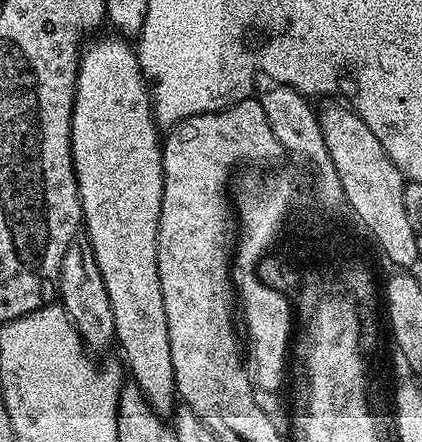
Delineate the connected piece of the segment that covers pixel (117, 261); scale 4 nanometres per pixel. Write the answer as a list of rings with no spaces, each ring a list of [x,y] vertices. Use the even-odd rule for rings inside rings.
[[[118,35],[103,36],[91,45],[82,49],[79,58],[79,73],[75,79],[75,105],[71,115],[71,157],[75,167],[75,177],[81,198],[83,211],[82,227],[85,229],[85,239],[91,244],[93,258],[97,258],[97,266],[101,270],[101,279],[105,282],[105,294],[109,296],[109,306],[113,308],[113,326],[115,327],[114,343],[123,351],[122,363],[127,363],[126,371],[131,371],[130,379],[141,390],[149,406],[158,414],[170,413],[177,404],[175,379],[173,378],[173,358],[169,355],[169,322],[165,322],[165,298],[161,298],[161,278],[157,270],[157,234],[161,218],[161,194],[163,193],[163,149],[161,147],[161,132],[155,122],[155,114],[151,111],[151,96],[147,93],[147,84],[143,81],[143,72],[139,69],[139,57],[136,49],[131,48],[126,39]]]

